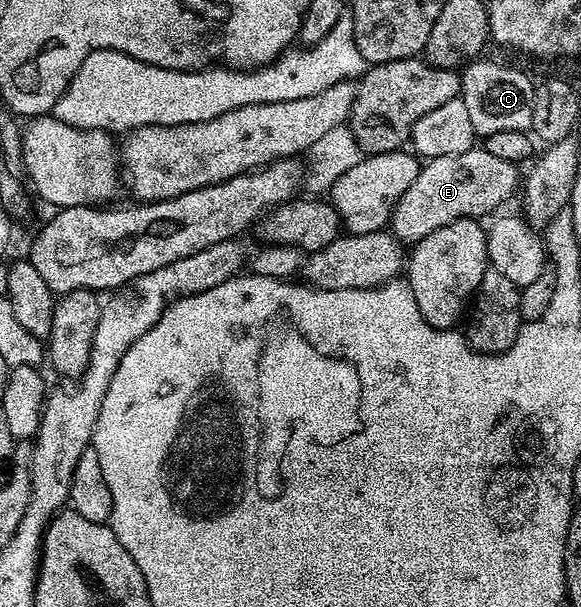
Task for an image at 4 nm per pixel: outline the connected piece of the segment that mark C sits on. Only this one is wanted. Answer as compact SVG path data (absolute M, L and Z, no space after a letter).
M475 60L461 71L464 108L472 120L472 128L479 139L485 140L494 132L529 131L532 124L535 79L506 62L482 62Z

